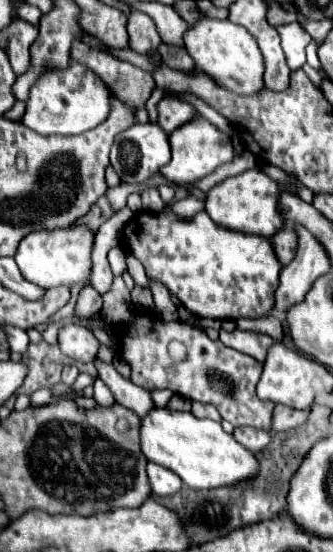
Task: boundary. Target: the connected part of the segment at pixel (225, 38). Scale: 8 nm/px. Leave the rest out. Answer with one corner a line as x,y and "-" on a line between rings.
201,17
199,23
193,23
185,31
183,43
187,53
195,61
195,67
211,75
211,79
215,79
229,91
235,91
239,95
253,95
263,89
263,57
255,39
249,35
245,27
239,27
229,19
221,21
221,19

